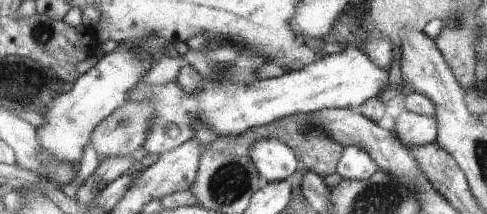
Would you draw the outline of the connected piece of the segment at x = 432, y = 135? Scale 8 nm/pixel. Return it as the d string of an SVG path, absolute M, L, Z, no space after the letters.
M405 109L395 119L393 132L410 149L424 146L438 141L438 121Z

